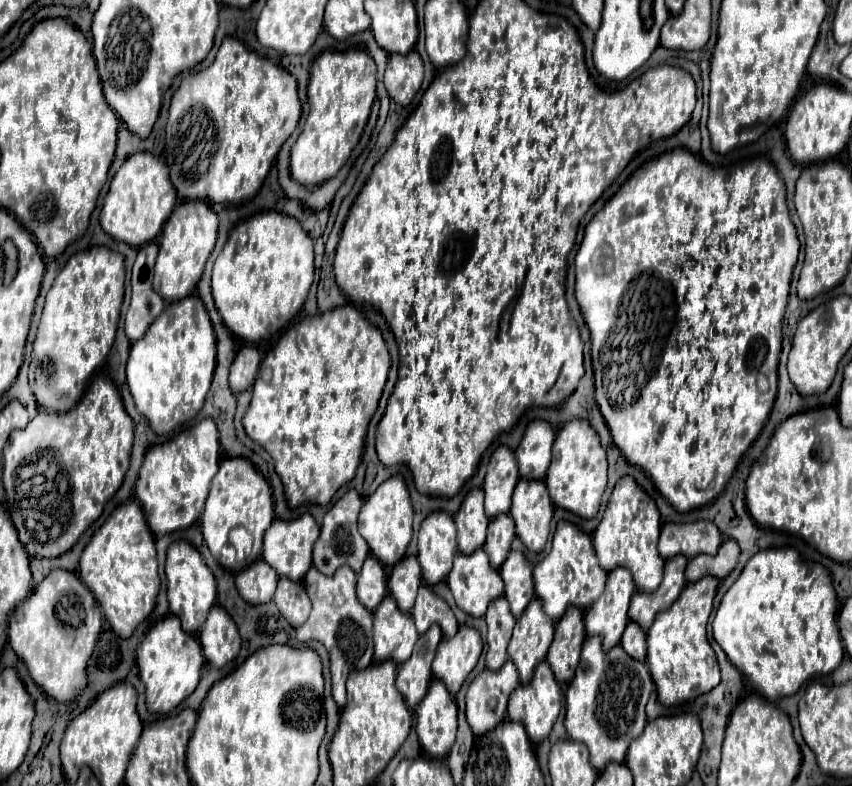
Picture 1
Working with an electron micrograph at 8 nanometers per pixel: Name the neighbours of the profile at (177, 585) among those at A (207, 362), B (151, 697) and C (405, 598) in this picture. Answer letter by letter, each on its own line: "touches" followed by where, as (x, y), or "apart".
A: apart
B: touches (180, 625)
C: apart

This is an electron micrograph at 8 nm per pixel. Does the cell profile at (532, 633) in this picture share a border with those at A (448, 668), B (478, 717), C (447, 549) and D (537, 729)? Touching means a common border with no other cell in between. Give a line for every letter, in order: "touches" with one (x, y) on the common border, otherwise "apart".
A: apart
B: touches (515, 668)
C: apart
D: touches (532, 674)

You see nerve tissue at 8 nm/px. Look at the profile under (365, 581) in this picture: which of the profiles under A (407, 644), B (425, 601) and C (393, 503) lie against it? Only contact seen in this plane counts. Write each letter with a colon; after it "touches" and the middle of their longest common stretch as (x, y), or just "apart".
A: touches (380, 602)
B: apart
C: touches (378, 561)

